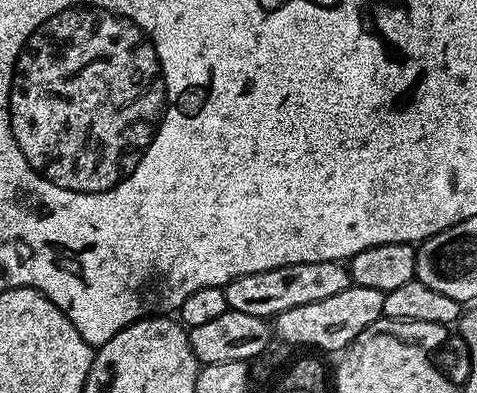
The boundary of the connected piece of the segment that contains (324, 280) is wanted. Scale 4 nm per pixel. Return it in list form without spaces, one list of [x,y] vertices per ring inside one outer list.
[[[339,260],[330,262],[302,262],[290,266],[278,266],[274,270],[262,270],[258,274],[239,276],[225,284],[226,302],[229,309],[242,314],[254,314],[275,318],[294,306],[306,306],[310,302],[322,302],[322,298],[334,298],[350,287],[348,269]]]

